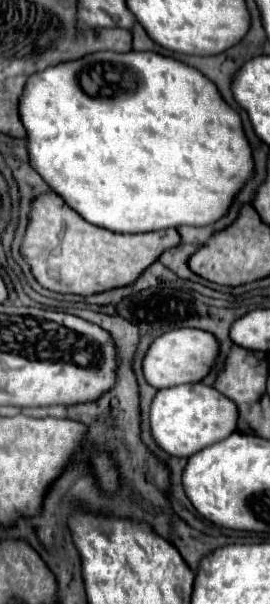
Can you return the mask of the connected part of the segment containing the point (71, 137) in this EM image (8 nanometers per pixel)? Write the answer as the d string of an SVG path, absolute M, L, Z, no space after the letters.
M98 51L92 55L84 55L80 59L58 63L52 67L46 67L44 71L34 73L20 99L18 99L18 115L26 129L28 139L28 159L32 169L50 185L50 189L68 203L80 217L84 217L88 223L116 231L116 233L146 233L156 229L168 229L168 227L180 227L180 225L210 225L218 221L222 215L226 215L228 205L232 197L240 191L244 181L252 175L254 163L250 145L244 137L242 121L236 111L232 111L220 97L216 85L208 81L200 71L194 67L188 67L172 57L158 55L154 51L128 51L128 53L114 53L114 51Z

